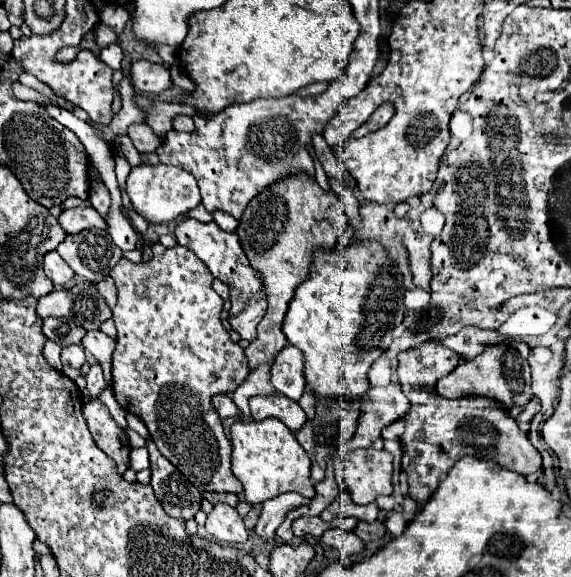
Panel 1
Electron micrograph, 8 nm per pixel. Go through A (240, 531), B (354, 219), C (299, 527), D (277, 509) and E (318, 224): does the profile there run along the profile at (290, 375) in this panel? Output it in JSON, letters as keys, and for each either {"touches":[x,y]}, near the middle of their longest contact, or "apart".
{"A":"apart","B":"apart","C":"apart","D":"apart","E":{"touches":[281,350]}}

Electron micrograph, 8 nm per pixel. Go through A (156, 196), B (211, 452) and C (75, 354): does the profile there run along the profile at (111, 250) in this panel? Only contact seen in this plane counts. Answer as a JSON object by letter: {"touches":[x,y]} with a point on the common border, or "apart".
{"A":"apart","B":{"touches":[114,266]},"C":"apart"}

